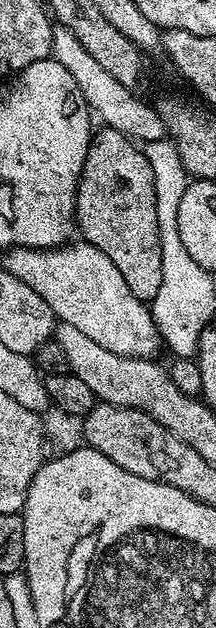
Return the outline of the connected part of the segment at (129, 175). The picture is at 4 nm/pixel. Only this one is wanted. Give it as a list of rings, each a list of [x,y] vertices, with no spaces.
[[[103,127],[92,134],[75,194],[75,222],[78,234],[83,234],[80,236],[86,242],[101,249],[101,253],[105,253],[105,257],[109,257],[109,261],[117,265],[121,277],[125,277],[125,285],[133,289],[133,297],[144,301],[157,297],[157,288],[161,286],[161,237],[157,229],[157,197],[153,189],[153,169],[142,146],[137,145],[131,136],[122,135],[112,127]]]

